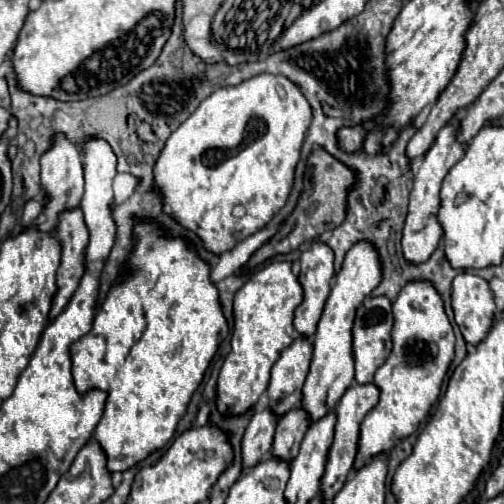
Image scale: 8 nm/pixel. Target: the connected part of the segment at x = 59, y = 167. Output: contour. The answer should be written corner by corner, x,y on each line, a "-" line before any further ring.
56,132
56,134
52,134
50,148
40,158
40,166
42,166
42,194
48,196
48,204
44,206
46,222
42,222
38,226
38,230
52,232
58,212
62,212
62,208
74,208
74,206
80,204
80,198
82,198
82,192
84,192
82,158
80,158
76,144
64,132

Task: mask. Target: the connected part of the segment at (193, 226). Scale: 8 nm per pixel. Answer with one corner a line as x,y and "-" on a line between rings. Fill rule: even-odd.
258,74
236,86
214,90
166,140
166,146
156,160
154,178
164,194
164,212
172,214
174,220
188,230
194,230
210,252
222,254
234,248
250,234
264,228
286,204
310,122
312,108
300,86
282,74
-
234,206
242,206
246,214
236,218
232,214

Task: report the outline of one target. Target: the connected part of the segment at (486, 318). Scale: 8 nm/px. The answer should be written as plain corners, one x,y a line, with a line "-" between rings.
458,272
452,282
454,320
468,344
478,344
490,332
494,314
494,294
488,282
472,272

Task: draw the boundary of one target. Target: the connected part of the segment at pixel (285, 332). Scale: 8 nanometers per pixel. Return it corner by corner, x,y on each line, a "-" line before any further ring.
270,262
254,272
234,296
232,350
218,378
218,410
242,414
258,402
268,388
270,370
280,352
294,340
294,310
302,304
304,288
292,272
292,262

